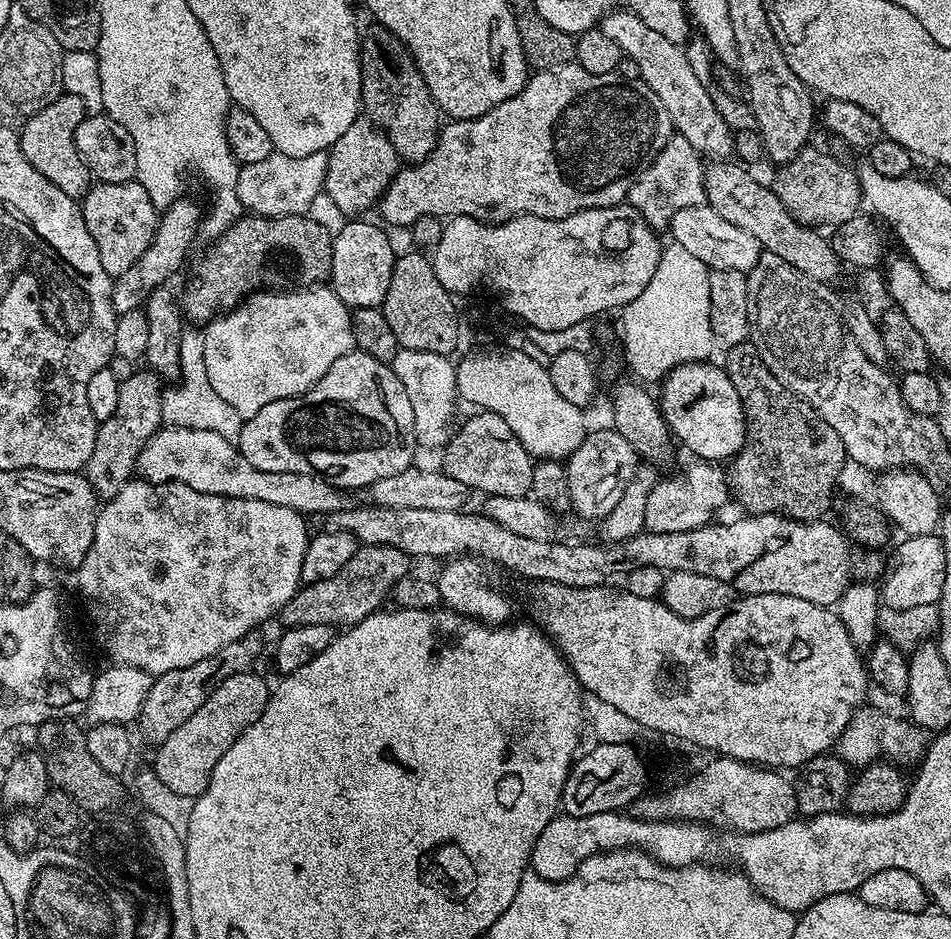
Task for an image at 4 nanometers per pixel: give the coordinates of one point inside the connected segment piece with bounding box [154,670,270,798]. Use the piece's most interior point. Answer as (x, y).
(185, 762)

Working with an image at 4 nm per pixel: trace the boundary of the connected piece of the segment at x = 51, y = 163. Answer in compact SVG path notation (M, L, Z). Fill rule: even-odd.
M65 94L50 102L46 110L38 110L34 118L24 121L18 132L28 161L64 194L73 198L83 198L94 183L94 173L76 145L76 131L85 115L82 98Z

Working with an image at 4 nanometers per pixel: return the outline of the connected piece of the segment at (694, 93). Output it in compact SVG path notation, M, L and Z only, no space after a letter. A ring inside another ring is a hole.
M622 12L618 16L610 14L605 17L605 31L614 39L623 55L636 62L640 68L639 75L658 95L671 116L673 129L686 138L696 152L710 154L713 159L729 159L735 151L735 135L724 118L720 116L715 102L710 96L709 87L698 82L685 56L685 49L656 30L650 30L640 17Z

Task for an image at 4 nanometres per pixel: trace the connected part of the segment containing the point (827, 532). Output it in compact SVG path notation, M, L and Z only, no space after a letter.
M756 514L756 554L734 572L733 589L749 596L782 594L835 606L854 580L853 545L839 527L824 523L823 519L791 520L788 516Z

